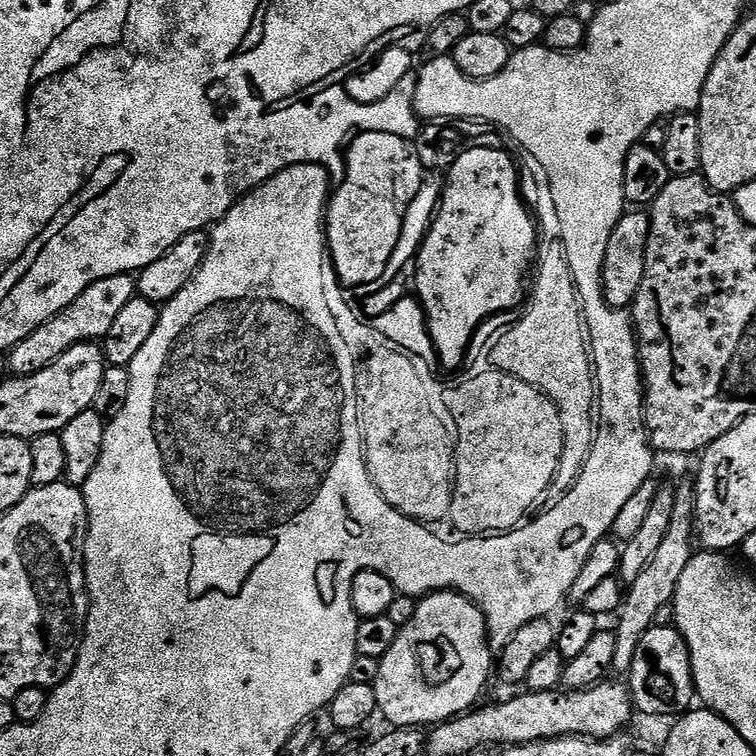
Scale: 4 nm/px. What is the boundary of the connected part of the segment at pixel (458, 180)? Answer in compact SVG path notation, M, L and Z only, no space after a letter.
M472 152L468 156L459 156L454 158L454 162L450 166L446 166L446 154L426 154L426 160L430 167L436 170L436 192L434 192L434 202L430 208L430 214L426 218L424 224L424 292L428 292L426 288L432 288L432 276L434 276L434 292L436 292L436 342L440 346L440 350L446 356L446 364L456 364L460 360L462 354L462 346L466 344L474 324L488 312L498 310L502 306L508 306L514 302L514 296L518 292L518 280L520 280L520 270L522 270L522 262L530 250L532 244L532 226L524 214L524 210L518 204L516 192L514 192L514 172L512 167L507 166L506 162L500 160L496 152Z

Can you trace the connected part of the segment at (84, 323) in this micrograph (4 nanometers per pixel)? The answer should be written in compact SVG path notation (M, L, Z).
M132 274L111 276L105 280L96 280L84 293L76 299L76 303L59 312L54 320L47 320L40 328L27 336L10 352L10 368L16 376L29 376L46 366L50 366L61 352L66 352L85 339L86 334L80 329L89 328L92 332L103 333L110 326L114 326L114 318L122 311L122 306L130 302L137 295L137 277Z

